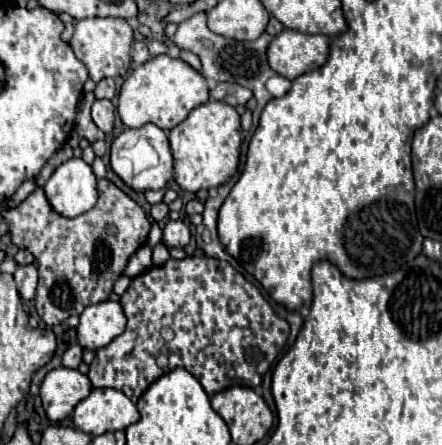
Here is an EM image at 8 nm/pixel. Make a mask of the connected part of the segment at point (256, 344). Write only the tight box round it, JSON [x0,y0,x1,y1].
[87,257,289,403]

